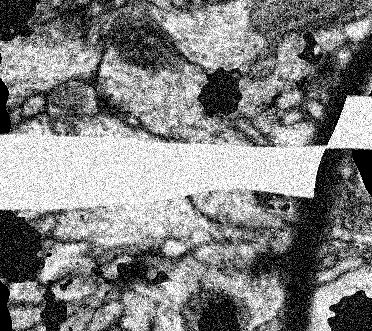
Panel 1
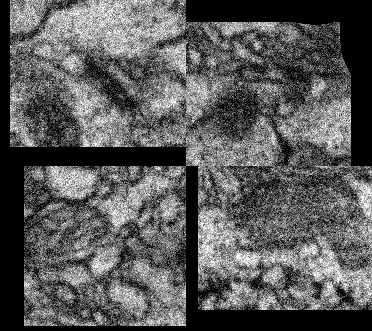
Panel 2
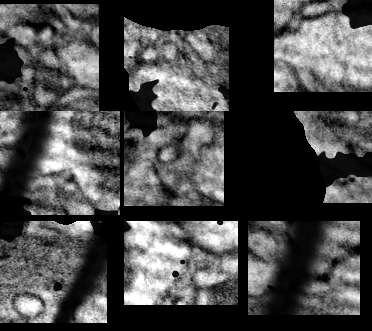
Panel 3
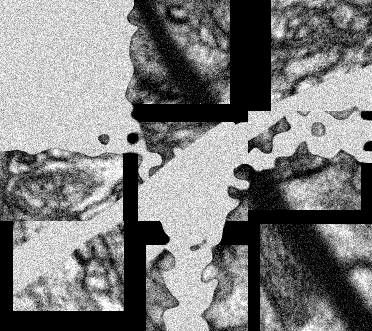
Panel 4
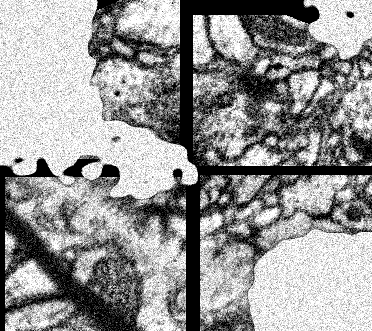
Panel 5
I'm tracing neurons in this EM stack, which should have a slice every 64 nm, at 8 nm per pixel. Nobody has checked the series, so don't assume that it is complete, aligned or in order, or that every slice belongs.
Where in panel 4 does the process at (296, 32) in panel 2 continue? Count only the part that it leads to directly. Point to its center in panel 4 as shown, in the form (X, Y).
(342, 15)

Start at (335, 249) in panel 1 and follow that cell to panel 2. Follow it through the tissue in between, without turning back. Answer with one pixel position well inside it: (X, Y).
(65, 294)

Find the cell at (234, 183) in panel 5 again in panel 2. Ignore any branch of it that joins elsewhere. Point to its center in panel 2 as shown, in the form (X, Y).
(298, 288)

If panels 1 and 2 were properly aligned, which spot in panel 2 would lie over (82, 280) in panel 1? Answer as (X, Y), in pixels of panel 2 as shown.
(160, 91)

